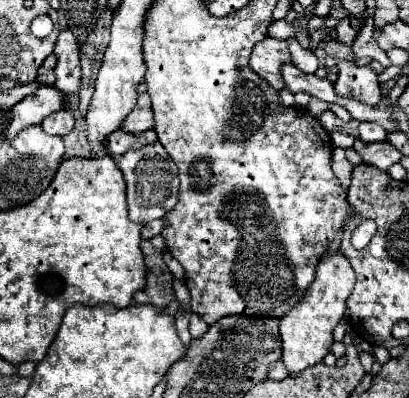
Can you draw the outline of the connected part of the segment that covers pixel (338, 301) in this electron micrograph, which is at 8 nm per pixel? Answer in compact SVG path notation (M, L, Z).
M325 253L317 265L317 277L309 285L303 299L279 319L283 355L281 361L285 363L289 375L299 375L307 367L313 367L323 361L333 345L333 331L345 313L345 299L349 297L355 283L355 271L351 269L349 261L341 253Z

